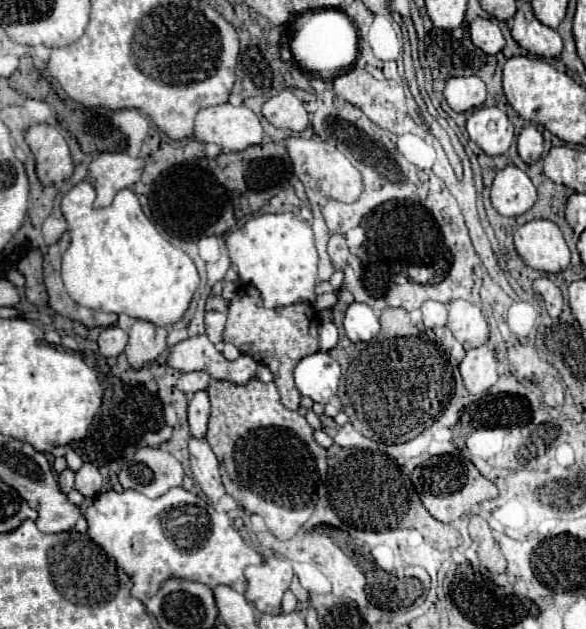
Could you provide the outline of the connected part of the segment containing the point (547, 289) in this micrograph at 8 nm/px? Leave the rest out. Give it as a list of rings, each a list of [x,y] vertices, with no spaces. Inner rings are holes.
[[[541,276],[533,282],[533,288],[535,288],[535,292],[539,292],[543,296],[549,316],[557,318],[563,310],[563,294],[561,294],[559,286],[553,280],[549,280],[547,276]]]

